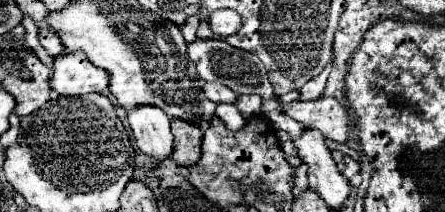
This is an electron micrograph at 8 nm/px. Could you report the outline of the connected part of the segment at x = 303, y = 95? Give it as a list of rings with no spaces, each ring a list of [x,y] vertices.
[[[333,54],[331,62],[329,62],[327,67],[321,72],[321,74],[317,75],[315,78],[312,78],[300,89],[299,100],[301,101],[316,100],[317,98],[322,96],[334,60],[335,56]]]

